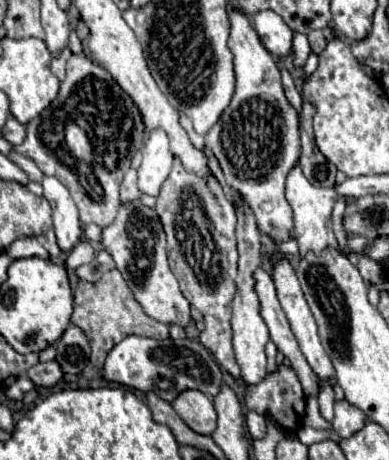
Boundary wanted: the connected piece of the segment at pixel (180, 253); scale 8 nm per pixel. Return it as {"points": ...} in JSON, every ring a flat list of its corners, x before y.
{"points":[[175,161,157,197,155,213,159,215,163,231,167,233,169,265,179,281,181,293,205,317,205,331,199,337,201,343,215,355,223,369,227,369,235,379,241,379,231,345,233,297,229,297,229,291,235,291,237,277,237,217,233,205,223,195,215,177,209,177,207,183,205,179,187,173,183,165]]}

